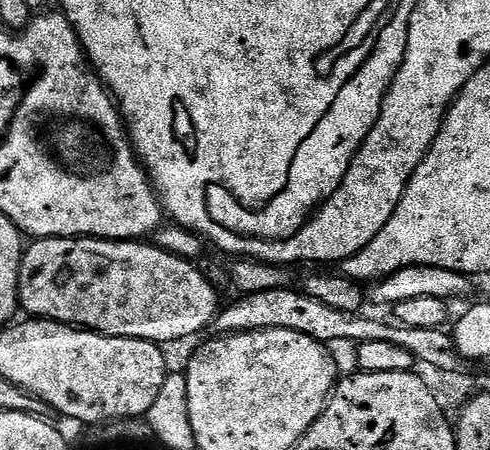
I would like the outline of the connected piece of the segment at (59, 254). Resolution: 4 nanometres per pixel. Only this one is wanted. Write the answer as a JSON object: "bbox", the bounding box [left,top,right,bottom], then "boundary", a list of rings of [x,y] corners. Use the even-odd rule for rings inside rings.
{"bbox":[19,237,222,344],"boundary":[[[89,237],[33,241],[25,249],[24,259],[20,262],[19,309],[33,318],[51,318],[53,322],[65,322],[67,326],[79,326],[98,334],[141,338],[157,344],[182,336],[199,335],[204,329],[207,331],[216,318],[216,311],[222,306],[207,276],[194,263],[148,244],[144,240]]]}

